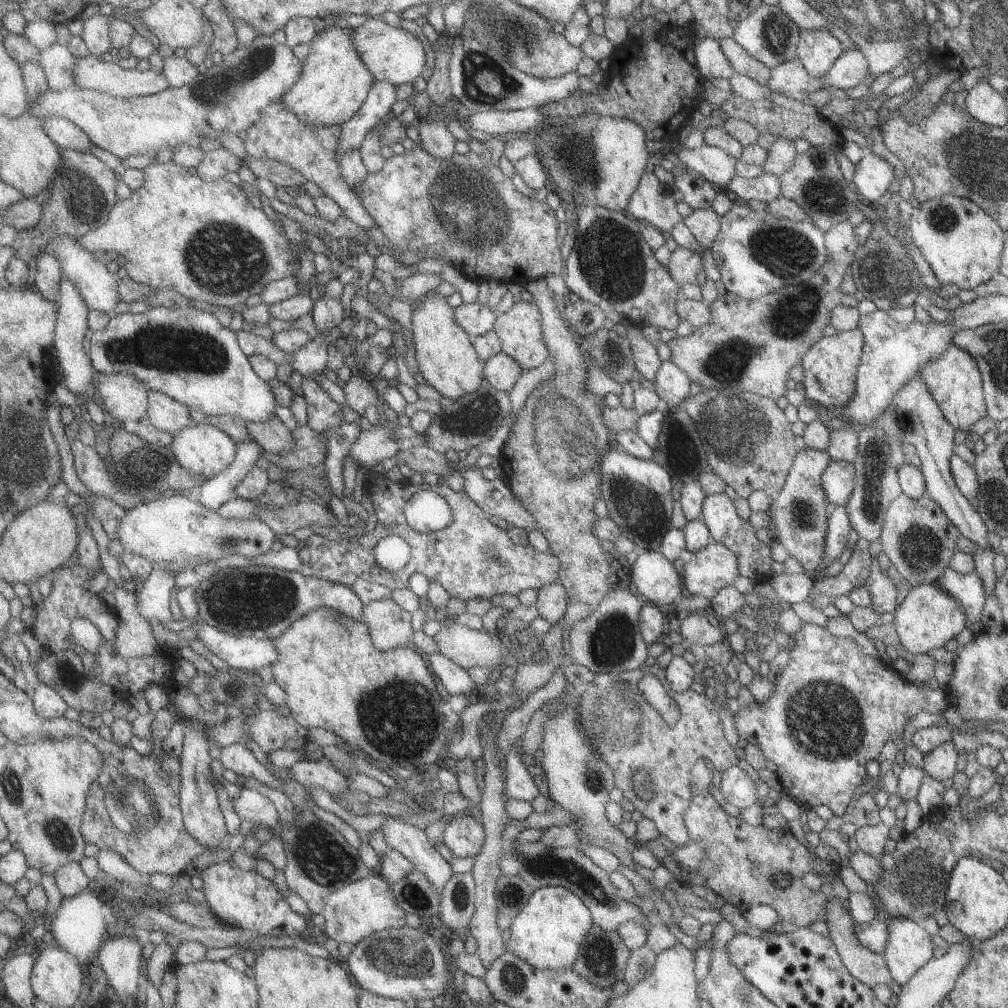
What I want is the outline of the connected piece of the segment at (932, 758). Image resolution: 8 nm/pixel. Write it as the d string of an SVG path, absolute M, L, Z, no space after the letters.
M944 742L928 754L924 754L922 766L926 775L935 780L943 782L953 778L958 773L958 753L953 742Z

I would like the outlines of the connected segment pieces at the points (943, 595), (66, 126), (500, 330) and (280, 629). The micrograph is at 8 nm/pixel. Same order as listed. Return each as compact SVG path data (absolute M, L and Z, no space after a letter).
M933 581L911 588L908 596L904 598L904 602L894 612L893 622L900 644L910 654L922 655L944 647L947 642L956 639L958 634L967 628L966 624L966 612L962 608L962 604L954 596L950 596L950 592L946 592L937 581L936 584Z
M45 117L45 128L50 138L57 142L60 147L74 148L79 152L90 152L95 144L90 136L72 122L72 120L60 117Z
M516 302L508 312L498 313L493 332L500 342L501 351L516 359L525 370L538 368L549 356L543 338L540 308L532 302Z
M264 565L236 568L236 570L221 569L214 574L214 578L208 578L202 582L198 596L200 596L199 620L225 633L234 634L234 636L255 637L260 640L278 639L286 633L286 630L290 629L290 626L294 625L294 622L298 622L302 616L306 616L320 606L334 608L334 610L360 621L363 621L366 609L360 593L343 581L329 582L318 576L307 575L306 571L286 571Z

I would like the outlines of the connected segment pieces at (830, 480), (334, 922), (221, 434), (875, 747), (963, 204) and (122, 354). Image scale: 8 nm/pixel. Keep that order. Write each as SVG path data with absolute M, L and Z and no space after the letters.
M831 460L821 477L821 486L828 503L845 506L855 488L856 470L853 463Z
M376 870L371 876L334 892L326 900L323 916L326 923L320 929L329 938L338 940L340 944L347 943L357 946L378 932L407 926L408 912L399 904L393 886Z
M196 423L189 429L182 430L182 433L176 435L171 448L175 451L178 461L193 474L202 477L212 478L227 470L235 461L237 461L240 446L236 440L220 428L205 423Z
M803 623L792 638L796 642L796 645L792 650L789 649L788 663L780 670L778 676L776 676L774 690L772 690L769 698L766 698L760 704L754 702L746 707L740 705L738 713L732 716L734 726L736 727L735 731L740 736L740 739L747 740L748 743L757 746L762 751L766 761L770 760L777 766L778 779L780 780L780 785L782 785L781 793L794 798L798 803L801 805L805 804L809 808L813 808L816 805L827 806L832 810L834 815L840 816L846 812L848 804L854 799L856 789L868 779L866 764L870 760L877 760L879 758L881 750L888 740L894 740L894 738L903 736L905 725L915 714L919 712L937 714L938 712L942 712L942 708L946 708L949 704L945 699L945 690L940 688L932 690L932 688L926 688L926 686L920 683L908 683L887 661L883 662L881 658L872 658L872 656L864 655L852 637L836 638L830 634L827 628Z
M952 194L938 195L937 198L920 202L916 208L913 208L907 226L913 243L924 256L941 285L954 284L960 289L973 290L976 286L982 285L999 274L999 265L1006 239L1002 228L994 221L994 218L991 218L974 202Z
M166 306L153 308L144 314L120 314L113 318L112 322L100 330L95 332L89 337L88 350L90 358L92 358L92 364L102 374L108 372L108 374L134 374L136 378L140 378L146 382L146 386L150 388L150 391L159 391L163 394L168 394L171 398L176 398L180 402L188 404L193 410L199 409L204 410L205 414L210 415L230 415L234 417L244 418L248 422L266 422L270 418L276 416L275 410L278 406L278 400L276 400L276 394L274 394L274 388L270 386L270 382L266 382L260 374L253 368L252 359L246 355L246 352L241 348L241 340L238 338L238 334L232 330L232 328L226 328L222 326L222 322L216 318L214 314L210 312L202 312L196 310L196 308L166 308Z

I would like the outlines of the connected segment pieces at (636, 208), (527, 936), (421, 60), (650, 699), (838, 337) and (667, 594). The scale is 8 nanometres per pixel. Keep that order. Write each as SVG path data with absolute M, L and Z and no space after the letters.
M645 172L625 211L637 219L650 222L662 234L668 235L678 222L683 221L676 205L672 188L662 184L653 173Z
M562 886L534 889L528 902L512 920L509 950L537 969L571 970L580 954L580 944L593 926L590 910L584 902Z
M372 17L354 32L354 42L358 52L362 54L366 66L376 76L377 81L386 81L400 86L404 83L414 83L426 70L428 52L412 32L408 32L399 24L388 24L382 17Z
M646 674L636 687L648 704L664 718L667 726L674 726L680 718L680 710L672 698L667 685L662 685L654 674Z
M859 328L853 330L837 331L832 336L824 336L820 338L818 342L814 344L802 356L800 365L804 369L804 390L806 390L806 396L813 402L818 402L821 406L829 408L840 408L840 406L846 406L850 402L850 398L853 398L855 392L856 372L859 366L859 361L862 355L863 335Z
M659 550L639 551L638 559L628 570L628 587L646 602L668 611L669 605L682 598L682 578L673 563Z

